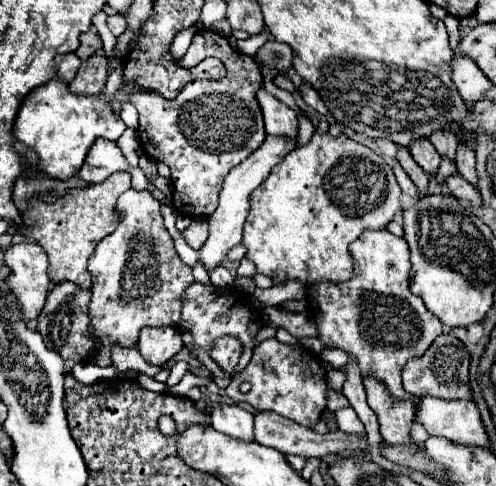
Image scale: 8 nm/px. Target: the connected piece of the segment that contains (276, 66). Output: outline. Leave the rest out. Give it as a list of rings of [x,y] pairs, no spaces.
[[[269,40],[269,42],[265,42],[259,48],[259,52],[255,54],[255,58],[265,68],[271,68],[271,70],[283,73],[292,66],[293,50],[287,44],[279,44],[275,40]]]

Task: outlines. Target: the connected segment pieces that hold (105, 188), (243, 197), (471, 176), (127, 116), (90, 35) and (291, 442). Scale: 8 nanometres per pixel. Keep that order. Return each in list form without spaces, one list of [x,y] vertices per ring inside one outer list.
[[[115,172],[101,184],[89,184],[87,188],[73,188],[65,196],[59,196],[55,202],[45,202],[39,196],[29,200],[27,210],[21,214],[25,220],[25,228],[19,232],[33,238],[49,256],[49,276],[53,282],[71,280],[81,288],[91,286],[91,274],[87,270],[87,262],[93,256],[99,240],[103,240],[109,232],[113,232],[121,220],[115,210],[117,198],[131,188],[129,172]]]
[[[267,136],[267,140],[261,144],[261,148],[257,148],[257,152],[253,152],[247,160],[243,160],[239,166],[235,166],[227,174],[227,178],[223,182],[223,188],[221,188],[221,194],[219,194],[219,206],[217,206],[215,214],[209,218],[209,238],[207,238],[207,242],[199,250],[189,248],[185,244],[185,240],[181,238],[181,232],[175,228],[177,212],[173,210],[173,206],[169,206],[165,202],[160,203],[161,212],[163,212],[163,218],[165,218],[165,226],[167,226],[169,234],[175,240],[175,250],[177,250],[179,258],[187,266],[193,268],[197,262],[201,262],[205,266],[205,270],[211,272],[211,270],[215,270],[221,264],[221,260],[227,256],[227,252],[241,242],[241,232],[243,232],[243,222],[245,222],[247,212],[249,212],[251,192],[269,176],[273,166],[277,166],[287,156],[287,152],[291,152],[293,148],[295,148],[295,140],[277,140],[275,136]]]
[[[465,144],[459,146],[457,150],[457,158],[455,158],[455,164],[457,164],[457,170],[459,174],[471,182],[473,186],[477,186],[477,170],[475,170],[475,152],[471,148],[467,148]]]
[[[128,102],[123,103],[121,107],[121,112],[119,114],[121,120],[123,120],[129,128],[137,128],[137,110]]]
[[[91,28],[89,32],[81,34],[81,46],[77,48],[75,54],[77,54],[81,60],[87,60],[89,56],[93,56],[95,52],[99,52],[101,48],[103,48],[101,36],[99,36],[99,32],[97,32],[95,28]]]
[[[257,412],[255,414],[255,440],[263,446],[277,448],[285,454],[299,454],[305,458],[323,458],[327,454],[347,454],[349,448],[353,450],[363,450],[367,452],[367,440],[365,438],[351,438],[345,432],[335,432],[335,434],[317,434],[311,428],[301,428],[301,424],[287,420],[279,414],[273,412]]]

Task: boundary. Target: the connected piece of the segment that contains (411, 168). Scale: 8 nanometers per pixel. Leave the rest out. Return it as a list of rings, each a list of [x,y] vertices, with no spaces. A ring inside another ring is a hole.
[[[399,146],[399,150],[397,150],[397,160],[399,160],[399,164],[403,166],[403,170],[409,174],[409,178],[413,180],[413,184],[419,188],[419,194],[421,194],[421,196],[427,196],[427,194],[429,194],[429,174],[425,174],[425,172],[421,170],[421,166],[411,158],[411,154],[409,154],[407,148],[401,148],[401,146]]]

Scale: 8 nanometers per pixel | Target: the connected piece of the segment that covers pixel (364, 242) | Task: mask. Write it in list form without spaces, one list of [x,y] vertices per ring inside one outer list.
[[[365,230],[349,248],[355,260],[353,280],[345,284],[313,284],[307,292],[309,308],[317,312],[319,340],[325,348],[347,352],[349,358],[357,360],[363,378],[377,378],[395,400],[413,402],[417,412],[421,400],[403,390],[401,372],[409,360],[423,356],[433,340],[443,334],[443,324],[409,290],[411,252],[403,238],[387,230]]]

